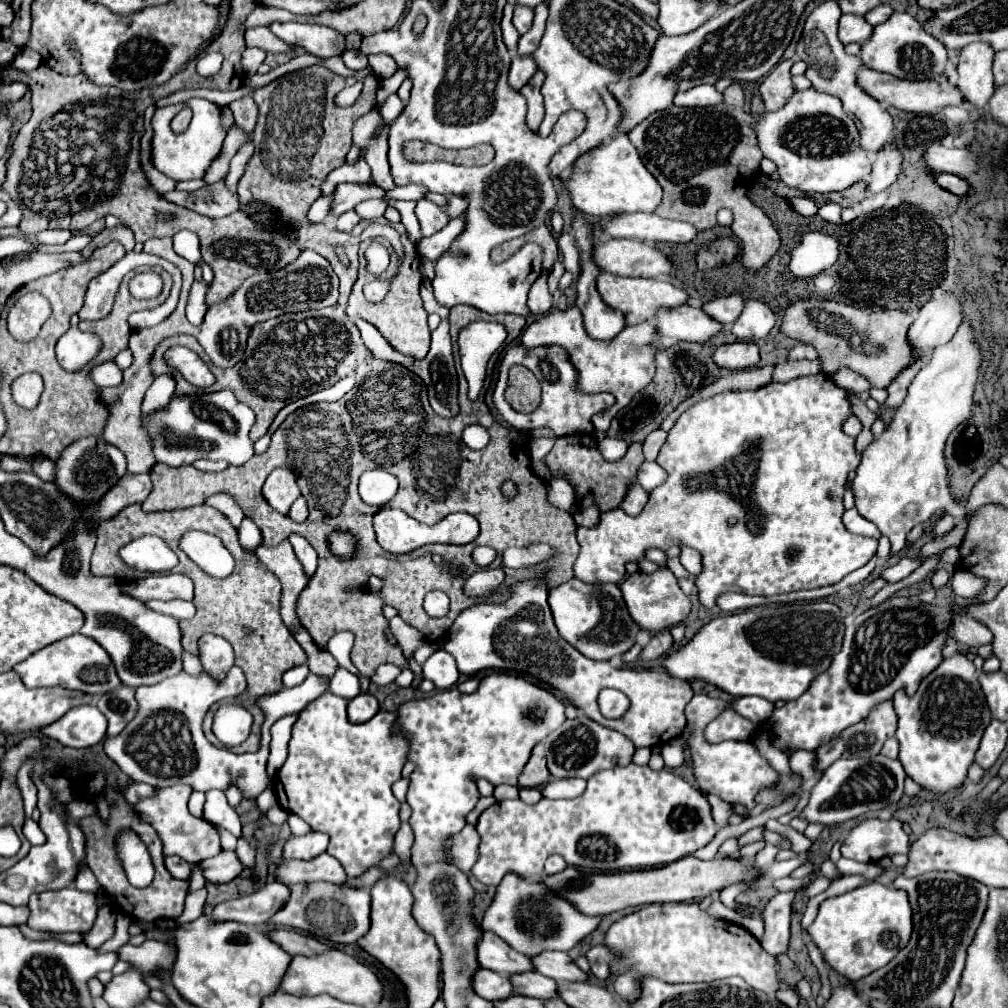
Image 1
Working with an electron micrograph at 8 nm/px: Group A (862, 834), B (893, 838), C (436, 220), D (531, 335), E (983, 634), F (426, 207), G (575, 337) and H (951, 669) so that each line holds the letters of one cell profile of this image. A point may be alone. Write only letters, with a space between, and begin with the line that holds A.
A B
C F
D G
E
H

